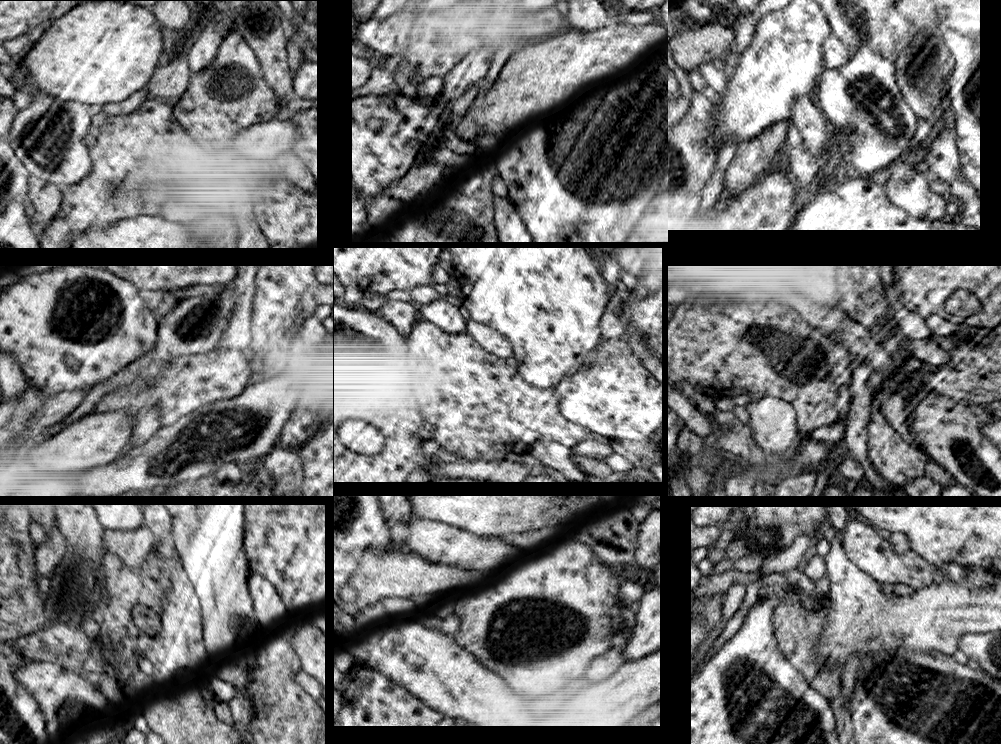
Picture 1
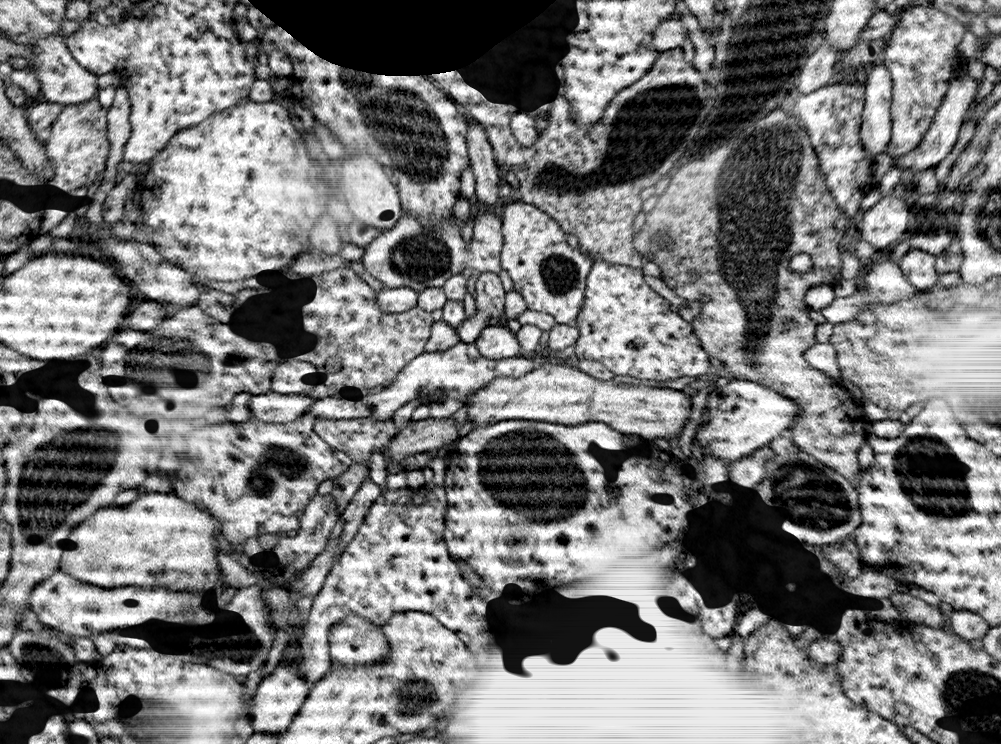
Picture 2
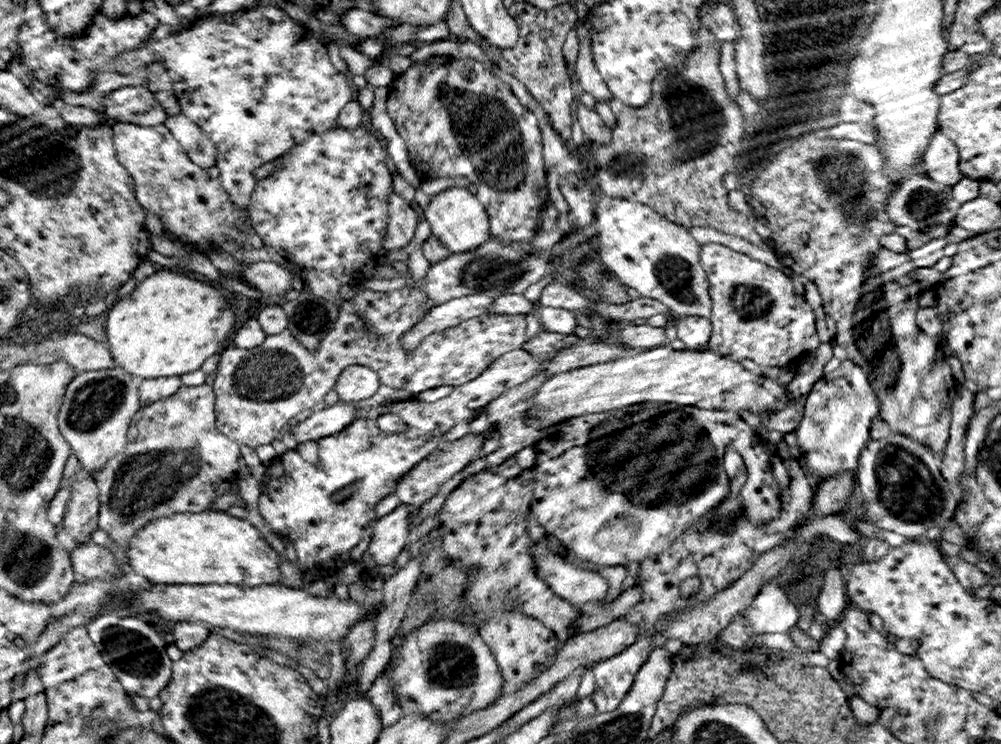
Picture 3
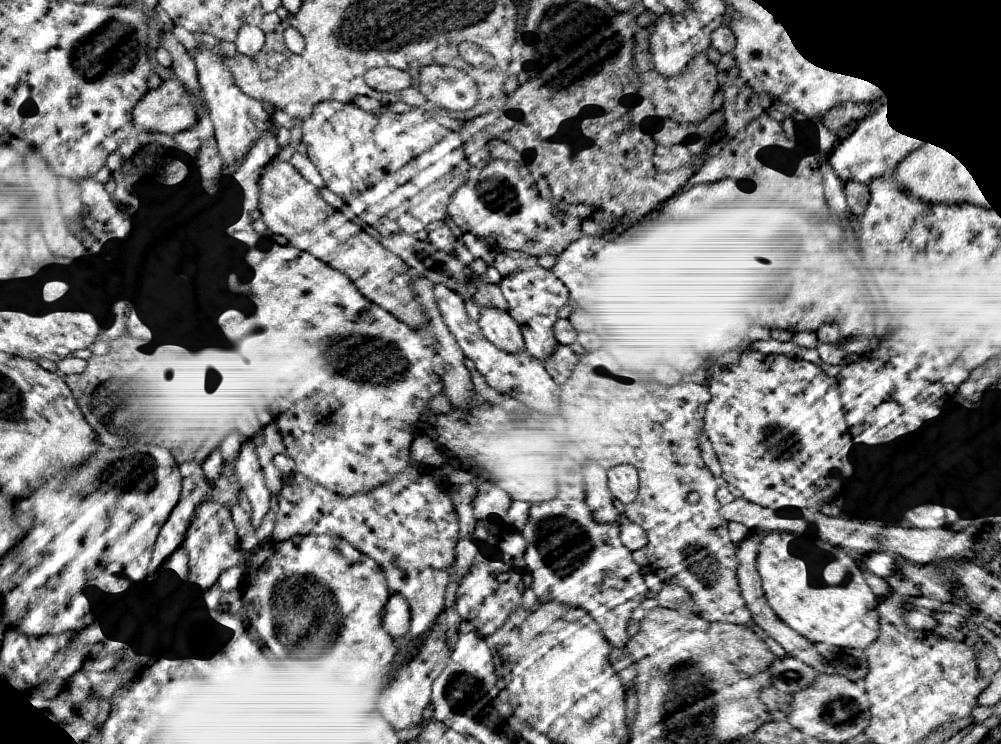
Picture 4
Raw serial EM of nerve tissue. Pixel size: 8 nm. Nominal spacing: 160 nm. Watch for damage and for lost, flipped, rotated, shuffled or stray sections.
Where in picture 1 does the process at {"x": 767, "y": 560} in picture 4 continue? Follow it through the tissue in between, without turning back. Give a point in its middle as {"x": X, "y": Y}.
{"x": 101, "y": 53}

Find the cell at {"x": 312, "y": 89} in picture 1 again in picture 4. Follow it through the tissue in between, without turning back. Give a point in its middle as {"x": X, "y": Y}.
{"x": 622, "y": 479}

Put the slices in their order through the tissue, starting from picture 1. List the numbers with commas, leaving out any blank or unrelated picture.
1, 3, 2, 4

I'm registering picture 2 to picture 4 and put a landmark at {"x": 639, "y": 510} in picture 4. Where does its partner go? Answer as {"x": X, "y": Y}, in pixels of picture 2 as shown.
{"x": 267, "y": 382}

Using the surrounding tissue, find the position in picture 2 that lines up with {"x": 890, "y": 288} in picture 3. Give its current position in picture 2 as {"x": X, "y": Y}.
{"x": 775, "y": 321}

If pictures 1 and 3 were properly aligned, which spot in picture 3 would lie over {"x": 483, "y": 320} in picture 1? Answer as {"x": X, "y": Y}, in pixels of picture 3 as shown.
{"x": 192, "y": 121}

